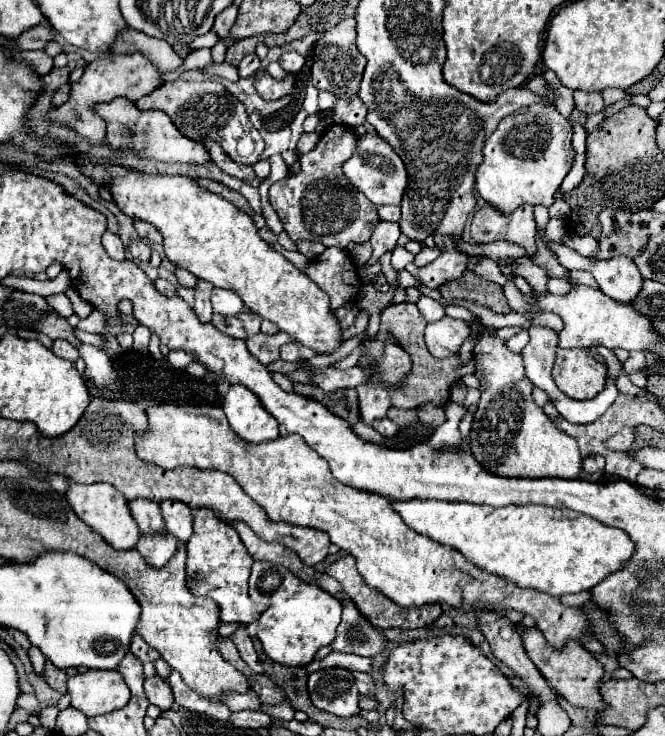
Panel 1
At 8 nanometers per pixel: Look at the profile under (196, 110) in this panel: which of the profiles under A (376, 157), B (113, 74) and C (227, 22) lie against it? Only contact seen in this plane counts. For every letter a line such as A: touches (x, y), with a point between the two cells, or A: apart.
A: apart
B: touches (148, 93)
C: apart

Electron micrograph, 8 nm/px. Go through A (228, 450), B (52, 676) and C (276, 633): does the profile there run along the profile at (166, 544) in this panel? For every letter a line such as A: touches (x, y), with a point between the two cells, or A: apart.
A: apart
B: apart
C: apart

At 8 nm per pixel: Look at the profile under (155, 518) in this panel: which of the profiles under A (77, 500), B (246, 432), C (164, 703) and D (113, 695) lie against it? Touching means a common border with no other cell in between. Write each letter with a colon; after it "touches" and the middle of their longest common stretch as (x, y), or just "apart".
A: touches (133, 518)
B: apart
C: apart
D: apart

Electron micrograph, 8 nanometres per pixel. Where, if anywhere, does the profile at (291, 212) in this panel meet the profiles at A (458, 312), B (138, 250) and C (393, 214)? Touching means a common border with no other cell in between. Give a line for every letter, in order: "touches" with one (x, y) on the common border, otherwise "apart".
A: apart
B: apart
C: touches (377, 213)

